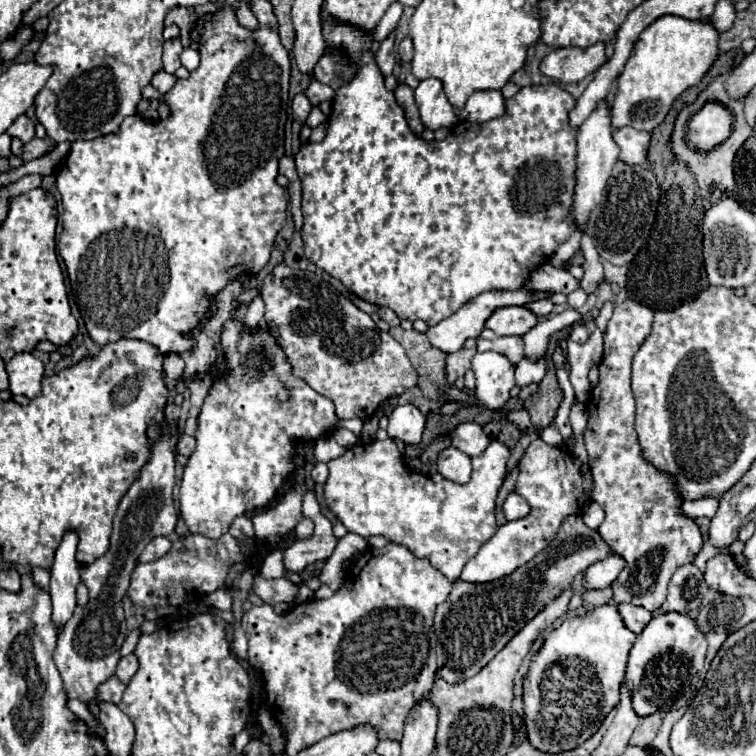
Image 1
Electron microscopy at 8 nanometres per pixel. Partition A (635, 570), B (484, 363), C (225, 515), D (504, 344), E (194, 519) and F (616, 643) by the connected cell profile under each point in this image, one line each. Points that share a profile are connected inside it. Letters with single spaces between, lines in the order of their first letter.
A
B
C E
D
F

